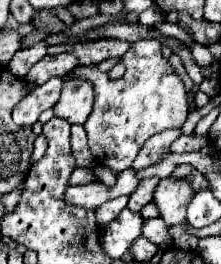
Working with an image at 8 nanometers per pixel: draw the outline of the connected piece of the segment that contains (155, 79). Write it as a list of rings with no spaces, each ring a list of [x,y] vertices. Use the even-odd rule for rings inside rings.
[[[142,40],[140,44],[132,44],[132,48],[122,58],[110,58],[102,60],[96,66],[80,68],[80,78],[88,80],[96,92],[94,112],[84,124],[90,150],[100,164],[116,172],[132,166],[138,150],[152,134],[180,128],[186,122],[188,96],[184,82],[178,78],[170,62],[162,56],[160,48],[162,44],[158,40]],[[118,62],[126,66],[126,74],[118,80],[112,80],[108,72]]]

